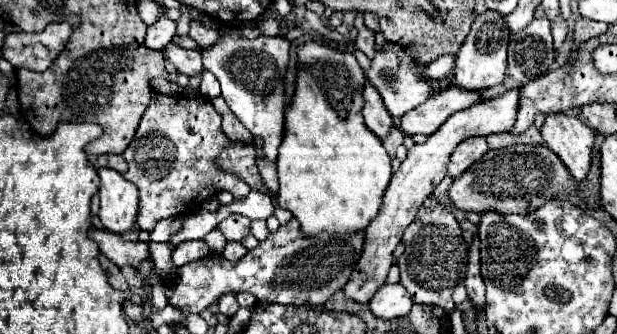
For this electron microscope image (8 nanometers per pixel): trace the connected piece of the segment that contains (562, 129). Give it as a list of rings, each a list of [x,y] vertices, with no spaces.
[[[549,114],[541,128],[541,138],[545,146],[561,158],[577,182],[587,176],[595,132],[585,122],[577,116]]]

